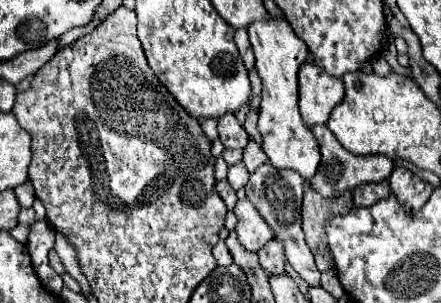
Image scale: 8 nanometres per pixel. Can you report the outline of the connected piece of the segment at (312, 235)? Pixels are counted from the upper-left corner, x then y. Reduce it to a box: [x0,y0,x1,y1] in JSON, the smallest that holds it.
[302,187,354,253]

